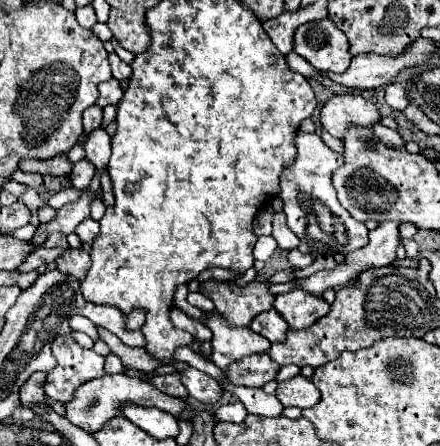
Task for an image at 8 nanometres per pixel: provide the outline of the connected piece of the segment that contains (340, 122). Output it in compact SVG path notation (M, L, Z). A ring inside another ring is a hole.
M359 94L333 96L321 108L323 128L339 140L345 138L345 132L349 130L349 126L361 126L361 128L373 130L373 126L379 122L381 122L381 114L377 112L375 104L365 100Z

